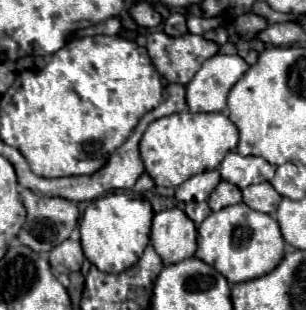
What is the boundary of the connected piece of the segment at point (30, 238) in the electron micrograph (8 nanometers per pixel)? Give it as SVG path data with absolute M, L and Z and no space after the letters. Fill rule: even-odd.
M22 190L20 196L22 196L22 202L24 202L26 210L28 210L28 216L26 216L26 222L24 222L24 226L22 226L20 234L18 234L18 240L24 246L32 248L34 252L50 252L54 246L64 242L74 228L78 228L80 212L70 200L44 198L44 196L38 196L38 194L30 192L30 190Z

